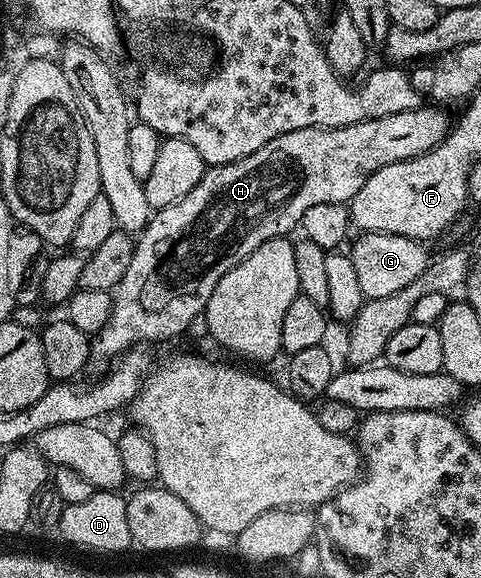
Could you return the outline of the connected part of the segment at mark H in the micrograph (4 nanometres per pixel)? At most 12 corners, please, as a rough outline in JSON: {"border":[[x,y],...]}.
{"border":[[301,128],[154,211],[92,355],[185,333],[229,268],[447,137]]}

